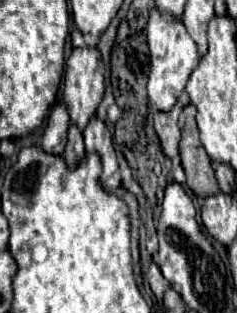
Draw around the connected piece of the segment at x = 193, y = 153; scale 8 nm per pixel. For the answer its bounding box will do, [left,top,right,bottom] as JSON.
[180,105,220,197]

